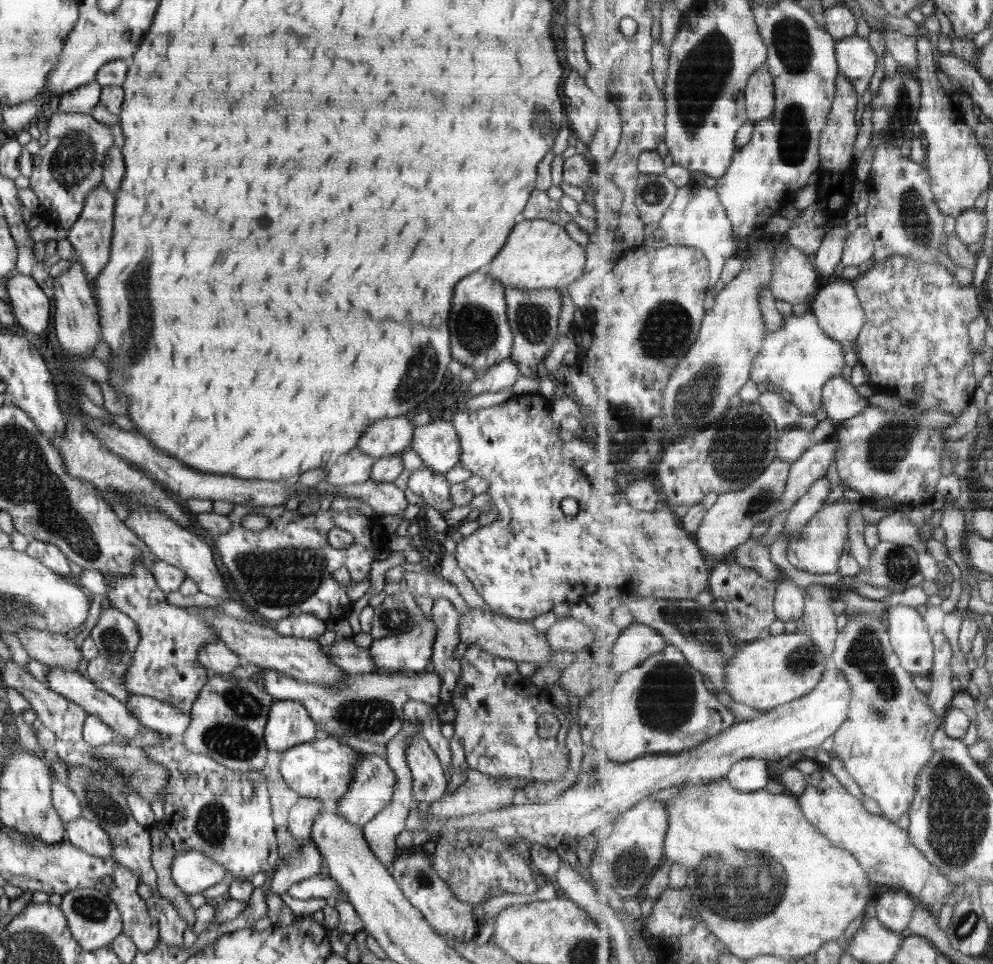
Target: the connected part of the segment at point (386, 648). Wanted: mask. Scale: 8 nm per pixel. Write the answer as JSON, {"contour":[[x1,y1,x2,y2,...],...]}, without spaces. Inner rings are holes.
{"contour":[[424,615,410,632,372,642,370,657,382,673,411,675,428,671,437,634,434,619]]}

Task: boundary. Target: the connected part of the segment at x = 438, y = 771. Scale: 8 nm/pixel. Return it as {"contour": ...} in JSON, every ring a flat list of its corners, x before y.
{"contour":[[418,733,406,746,406,763,412,775,412,794,423,805,436,802,446,794,448,780,434,750]]}

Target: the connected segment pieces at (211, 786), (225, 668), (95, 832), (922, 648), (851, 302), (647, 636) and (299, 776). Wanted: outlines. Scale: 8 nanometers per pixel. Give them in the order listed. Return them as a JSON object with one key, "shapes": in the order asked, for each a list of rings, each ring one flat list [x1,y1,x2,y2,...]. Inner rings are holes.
{"shapes":[[[163,735,158,745,146,745,142,750,152,762,158,762,170,772,169,784,163,788,164,817,159,826,173,842,176,851,198,850,221,864,231,874,231,880,250,879,258,872,270,874,276,868,278,847,275,822,270,810,267,780,262,771,228,769,205,755,194,754,179,738]],[[221,641,206,644,204,648,200,648,198,661,202,662,204,667,211,668,216,674,219,673,225,677,228,677,236,667,241,666,241,663,245,664,236,653,232,653,228,645]],[[80,816,65,823,66,839,80,850,98,858,111,858,113,848,109,834,95,822]],[[892,606,888,624,903,666,914,674,931,676,936,667,937,646,924,616,919,608]],[[854,281,828,283,814,298,811,308,832,338,858,341,868,324,868,313]],[[636,622,623,629,620,639,612,643,614,652,610,661,614,670,627,671,644,665,672,644,664,633,648,624]],[[319,735,308,743,284,751,278,770,289,787,301,797,338,801,351,786,358,757,358,750,354,750,337,737]]]}

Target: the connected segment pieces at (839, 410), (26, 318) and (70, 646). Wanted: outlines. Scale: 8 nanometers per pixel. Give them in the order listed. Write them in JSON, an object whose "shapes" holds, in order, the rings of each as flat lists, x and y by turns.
{"shapes":[[[843,375,835,376,825,388,825,410,834,423,846,422,866,410,868,397,858,392,857,384]],[[19,273,7,280,7,291,15,320,32,334,41,335,50,322,52,301,28,275]],[[28,627,14,632,14,635,33,660,42,662,48,667,77,671,84,652,80,652,74,640,68,640,67,635]]]}

